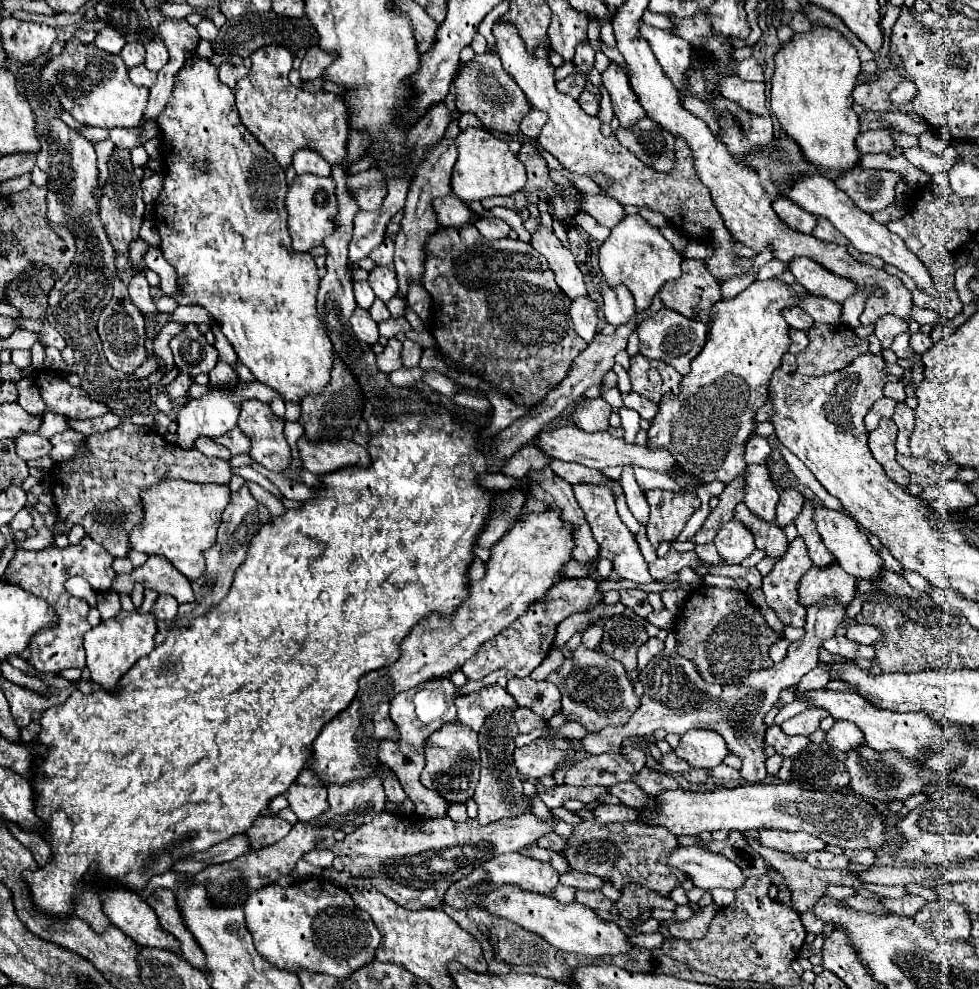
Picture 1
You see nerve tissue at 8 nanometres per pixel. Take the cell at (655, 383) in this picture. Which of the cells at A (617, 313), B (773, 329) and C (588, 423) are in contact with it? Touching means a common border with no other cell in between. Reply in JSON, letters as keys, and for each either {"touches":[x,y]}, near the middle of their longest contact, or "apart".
{"A":"apart","B":{"touches":[671,393]},"C":"apart"}

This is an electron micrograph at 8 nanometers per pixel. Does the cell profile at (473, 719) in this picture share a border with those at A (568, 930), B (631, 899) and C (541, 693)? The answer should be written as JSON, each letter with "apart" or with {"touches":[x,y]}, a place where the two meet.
{"A":"apart","B":"apart","C":{"touches":[511,696]}}

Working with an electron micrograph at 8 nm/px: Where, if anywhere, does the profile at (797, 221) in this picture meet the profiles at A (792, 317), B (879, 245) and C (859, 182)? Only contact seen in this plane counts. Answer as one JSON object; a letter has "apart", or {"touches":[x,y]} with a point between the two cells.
{"A":"apart","B":{"touches":[800,207]},"C":"apart"}

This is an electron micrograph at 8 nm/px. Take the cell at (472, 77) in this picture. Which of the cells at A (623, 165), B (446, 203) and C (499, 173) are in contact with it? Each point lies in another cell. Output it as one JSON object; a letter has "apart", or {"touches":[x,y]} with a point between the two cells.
{"A":{"touches":[514,80]},"B":"apart","C":{"touches":[488,130]}}

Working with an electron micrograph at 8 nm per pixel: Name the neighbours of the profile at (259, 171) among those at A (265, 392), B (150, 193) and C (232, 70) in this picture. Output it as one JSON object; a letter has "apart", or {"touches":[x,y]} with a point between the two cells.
{"A":{"touches":[268,385]},"B":{"touches":[161,188]},"C":{"touches":[221,80]}}

